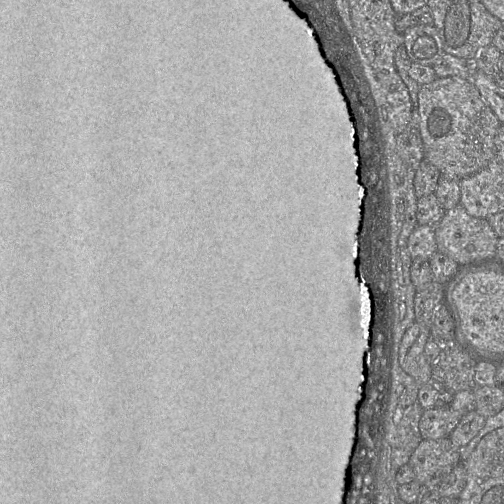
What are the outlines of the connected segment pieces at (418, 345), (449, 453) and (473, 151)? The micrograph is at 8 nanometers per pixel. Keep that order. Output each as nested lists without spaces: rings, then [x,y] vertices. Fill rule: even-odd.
[[[415,321],[406,330],[400,345],[400,365],[419,386],[433,383],[432,365],[425,355],[425,345],[429,339],[429,328]]]
[[[450,438],[423,439],[413,452],[409,465],[415,473],[415,480],[422,487],[439,486],[443,479],[461,462],[461,448],[455,446]]]
[[[437,77],[420,85],[418,105],[424,160],[437,167],[442,176],[461,180],[488,165],[494,156],[494,138],[501,123],[471,79]]]

